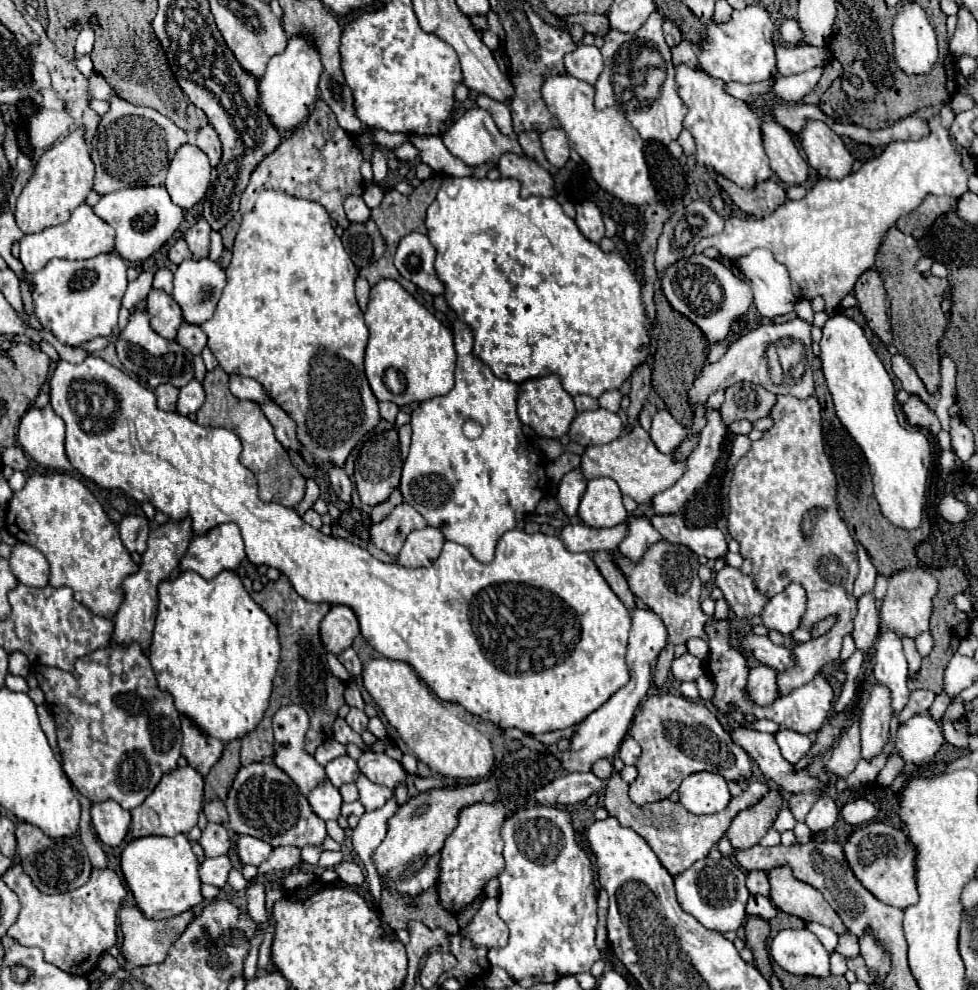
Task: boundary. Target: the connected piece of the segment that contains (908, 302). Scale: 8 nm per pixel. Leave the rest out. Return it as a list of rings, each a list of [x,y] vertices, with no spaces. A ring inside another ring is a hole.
[[[891,227],[877,253],[875,269],[885,279],[885,289],[891,299],[893,343],[897,351],[913,365],[919,379],[925,383],[927,393],[933,395],[939,391],[939,379],[941,379],[939,341],[947,329],[947,317],[941,313],[941,297],[943,297],[943,291],[949,287],[949,281],[933,275],[923,277],[915,269],[917,261],[923,257],[925,257],[925,251],[921,251],[919,239],[905,235],[897,227]]]

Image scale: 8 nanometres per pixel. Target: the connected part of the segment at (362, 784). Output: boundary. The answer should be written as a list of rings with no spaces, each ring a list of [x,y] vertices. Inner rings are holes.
[[[359,775],[357,789],[359,789],[359,801],[365,807],[365,811],[381,809],[387,803],[387,799],[393,795],[393,791],[389,787],[373,783],[365,775]]]

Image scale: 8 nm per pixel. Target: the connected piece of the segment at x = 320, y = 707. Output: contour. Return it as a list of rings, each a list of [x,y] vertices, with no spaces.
[[[245,575],[243,576],[243,585],[249,595],[269,613],[271,621],[279,629],[281,663],[279,663],[277,677],[273,681],[273,693],[271,693],[269,709],[265,711],[263,721],[241,739],[241,763],[249,765],[249,763],[255,763],[255,761],[269,759],[273,755],[271,719],[273,719],[275,711],[279,711],[285,703],[297,703],[309,713],[311,729],[307,733],[307,751],[313,753],[323,741],[327,741],[333,735],[333,721],[337,717],[337,709],[345,701],[345,697],[343,697],[345,683],[329,671],[329,665],[327,665],[327,659],[325,659],[327,649],[325,649],[325,645],[321,641],[321,633],[319,633],[321,619],[325,617],[325,613],[329,611],[331,605],[329,603],[305,601],[293,589],[293,585],[289,583],[289,579],[285,575],[281,575],[277,581],[269,581],[267,587],[260,592],[256,592],[250,579]]]

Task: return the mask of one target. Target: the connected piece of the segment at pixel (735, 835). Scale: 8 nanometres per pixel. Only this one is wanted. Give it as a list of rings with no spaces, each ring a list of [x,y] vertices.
[[[771,789],[755,805],[741,811],[727,829],[727,837],[733,849],[745,849],[749,845],[757,845],[759,839],[771,829],[781,805],[783,805],[781,793],[777,789]]]

